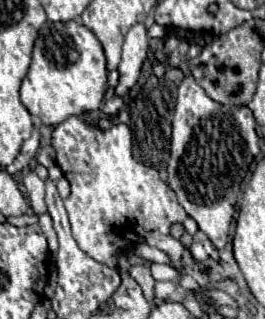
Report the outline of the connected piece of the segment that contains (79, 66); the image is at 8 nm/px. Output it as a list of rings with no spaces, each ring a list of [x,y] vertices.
[[[74,20],[46,22],[34,44],[32,64],[20,86],[20,102],[24,108],[42,120],[42,124],[56,126],[70,116],[92,112],[100,108],[106,92],[106,58],[98,38]]]

